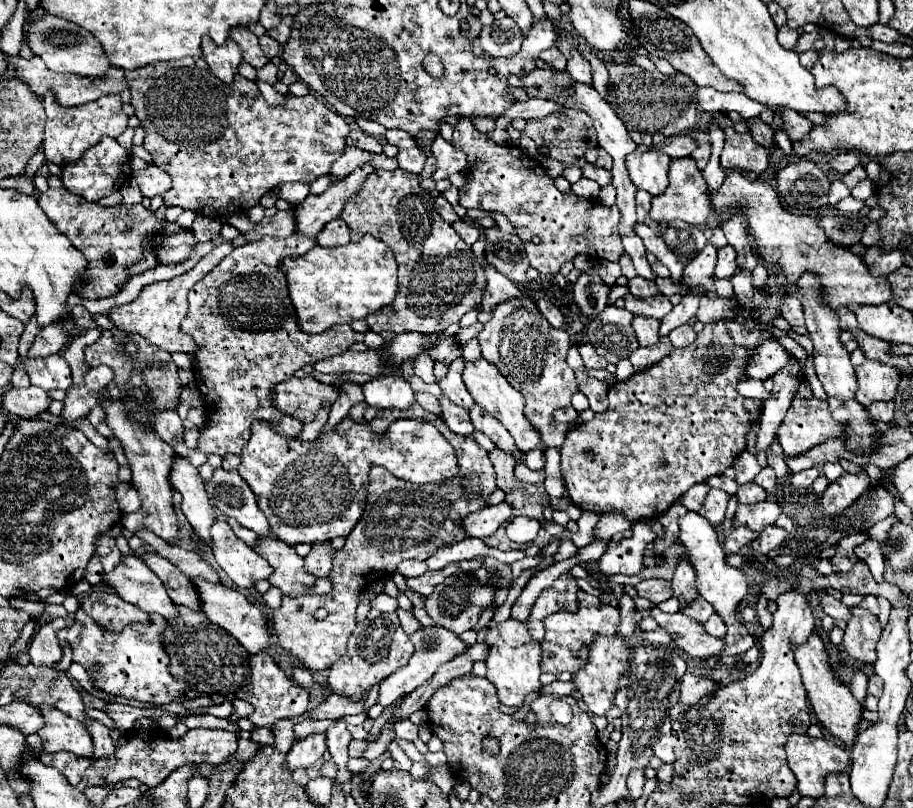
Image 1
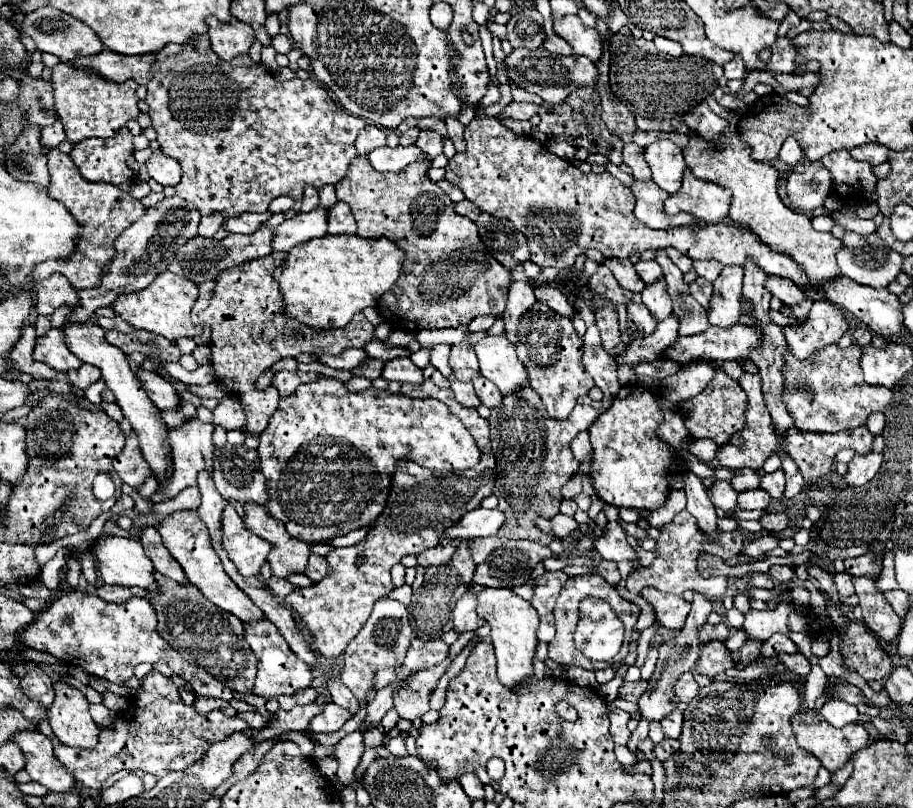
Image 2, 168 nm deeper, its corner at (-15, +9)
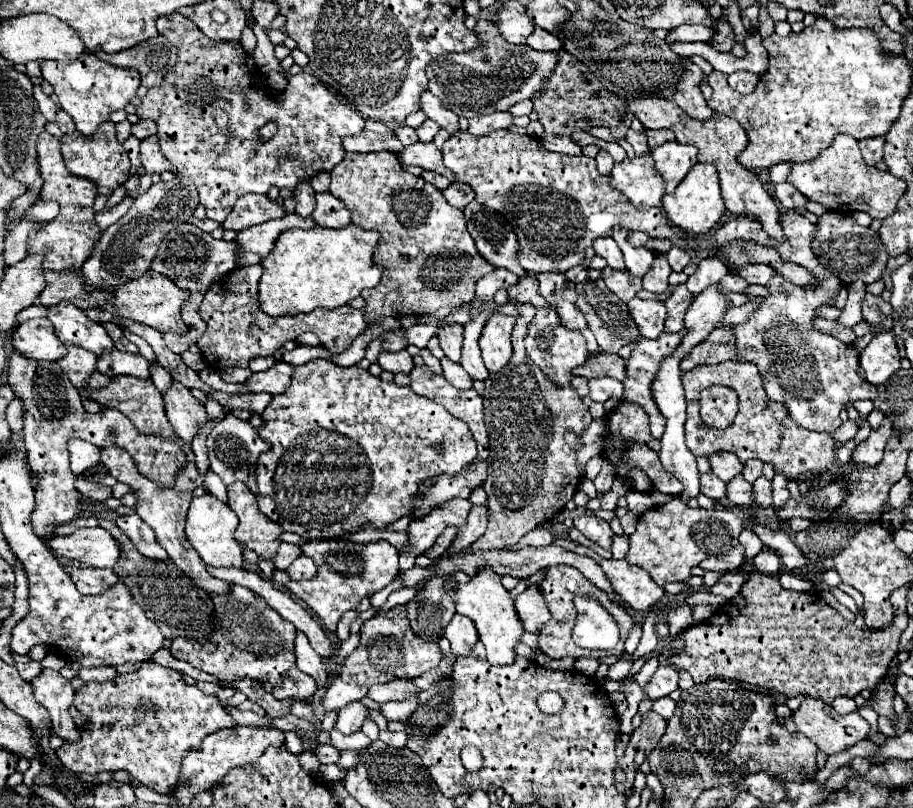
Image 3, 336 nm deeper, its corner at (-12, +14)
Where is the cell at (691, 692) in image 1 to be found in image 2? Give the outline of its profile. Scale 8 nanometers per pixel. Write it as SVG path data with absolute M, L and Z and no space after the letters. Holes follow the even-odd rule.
M683 673L681 677L679 677L679 681L675 683L675 687L673 687L673 691L675 691L675 695L683 701L683 703L689 703L693 697L697 697L699 695L699 683L693 679L693 673Z

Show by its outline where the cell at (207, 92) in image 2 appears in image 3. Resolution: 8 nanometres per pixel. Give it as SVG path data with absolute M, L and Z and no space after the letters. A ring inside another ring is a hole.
M182 14L160 16L156 26L162 36L166 36L178 48L178 64L164 76L162 84L148 90L142 104L136 108L138 118L150 118L158 126L160 148L168 160L176 166L176 174L190 178L200 194L200 204L206 206L206 216L224 222L230 214L234 202L248 192L266 194L272 184L278 188L290 188L302 180L310 180L318 172L330 172L342 158L342 138L348 134L358 134L364 130L364 118L348 104L342 104L328 88L320 84L308 72L300 72L288 78L286 92L276 100L264 86L260 68L254 64L252 56L240 46L240 42L214 42L204 36L196 24ZM266 122L278 124L278 134L262 142L258 130Z

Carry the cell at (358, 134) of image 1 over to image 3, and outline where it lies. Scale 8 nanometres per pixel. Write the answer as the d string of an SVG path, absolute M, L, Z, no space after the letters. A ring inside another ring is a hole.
M360 132L356 136L346 136L344 138L344 150L346 152L362 152L362 154L368 154L368 152L376 152L376 150L394 150L394 152L400 152L400 148L404 148L394 132L388 132L388 134L376 134L376 132Z

